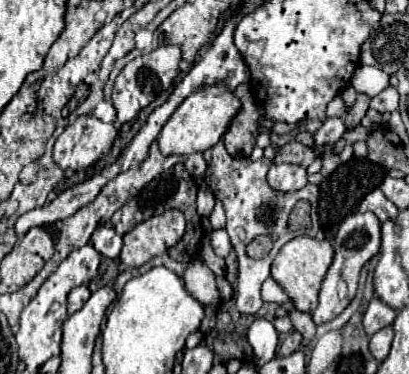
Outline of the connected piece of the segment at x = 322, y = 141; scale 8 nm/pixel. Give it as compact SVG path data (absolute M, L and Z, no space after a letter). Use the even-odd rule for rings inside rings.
M330 117L314 133L314 145L318 145L318 147L320 145L332 145L332 143L336 143L342 137L344 131L346 131L346 127L344 127L342 119L340 117Z

